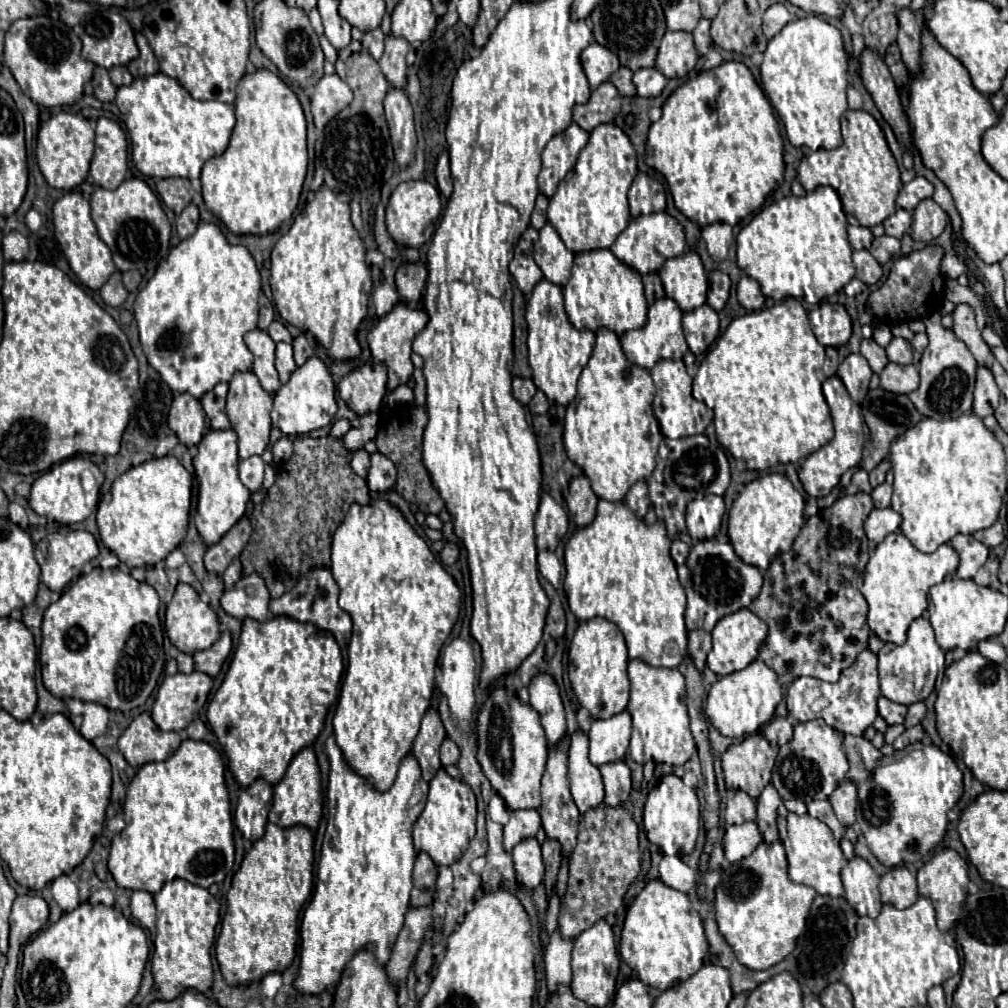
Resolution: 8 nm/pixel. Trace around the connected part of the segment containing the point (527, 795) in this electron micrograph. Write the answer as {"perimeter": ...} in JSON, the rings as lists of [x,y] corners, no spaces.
{"perimeter":[[[504,686],[490,692],[486,702],[478,710],[476,718],[478,736],[478,762],[492,788],[512,808],[540,808],[540,778],[544,774],[548,742],[540,724],[538,712],[530,704],[522,704],[516,694],[510,694]]]}

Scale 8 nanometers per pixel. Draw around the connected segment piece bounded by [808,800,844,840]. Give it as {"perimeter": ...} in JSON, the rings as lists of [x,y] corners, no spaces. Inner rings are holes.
{"perimeter":[[[828,800],[812,802],[812,804],[808,806],[808,812],[810,812],[814,818],[818,818],[820,822],[824,822],[824,824],[834,832],[834,838],[836,838],[836,840],[840,840],[840,838],[844,836],[844,826],[838,822],[838,818],[836,818],[836,814],[834,814],[834,810],[832,810],[832,806],[830,806]]]}

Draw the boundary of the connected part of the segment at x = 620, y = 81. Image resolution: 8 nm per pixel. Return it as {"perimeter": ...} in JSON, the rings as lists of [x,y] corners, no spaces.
{"perimeter":[[[624,66],[618,68],[612,76],[610,76],[610,82],[618,88],[618,92],[622,96],[634,96],[636,90],[634,90],[634,82],[632,82],[632,70],[626,70]]]}

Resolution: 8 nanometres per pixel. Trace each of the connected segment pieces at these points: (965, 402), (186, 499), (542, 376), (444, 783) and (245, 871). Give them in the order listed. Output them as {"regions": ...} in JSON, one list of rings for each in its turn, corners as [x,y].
{"regions":[[[[938,312],[924,318],[926,336],[930,342],[920,360],[920,378],[922,378],[920,386],[910,394],[910,400],[914,402],[916,410],[922,416],[936,420],[956,418],[960,414],[972,412],[972,392],[974,392],[976,366],[978,366],[968,346],[962,340],[958,340],[950,328],[944,328],[940,320],[942,316]]],[[[174,456],[152,458],[118,476],[98,506],[100,540],[126,566],[162,562],[186,536],[192,506],[192,476]]],[[[542,278],[526,306],[526,322],[528,322],[528,354],[530,354],[530,366],[534,372],[534,384],[548,396],[552,404],[568,406],[576,396],[576,382],[586,366],[592,348],[594,348],[594,332],[592,330],[578,330],[570,324],[568,314],[564,310],[564,298],[562,288],[558,284],[548,282]]],[[[440,768],[438,774],[430,780],[426,808],[414,824],[414,848],[418,852],[430,854],[436,866],[450,866],[462,856],[474,834],[476,834],[476,796],[472,788],[462,780],[450,778],[446,770]]],[[[272,822],[266,824],[266,834],[254,842],[252,850],[244,856],[242,864],[240,864],[240,870],[234,874],[232,878],[232,888],[228,890],[226,894],[226,914],[222,918],[222,928],[220,928],[220,936],[216,940],[216,960],[220,964],[220,972],[224,976],[224,980],[230,984],[230,986],[238,986],[238,984],[248,984],[248,982],[254,982],[254,980],[260,980],[264,978],[266,974],[270,972],[284,972],[290,962],[294,960],[294,954],[296,954],[296,942],[298,942],[298,914],[302,910],[302,906],[306,904],[310,892],[312,892],[312,864],[314,864],[314,836],[312,836],[312,830],[306,828],[306,826],[292,826],[292,828],[280,828]]]]}

